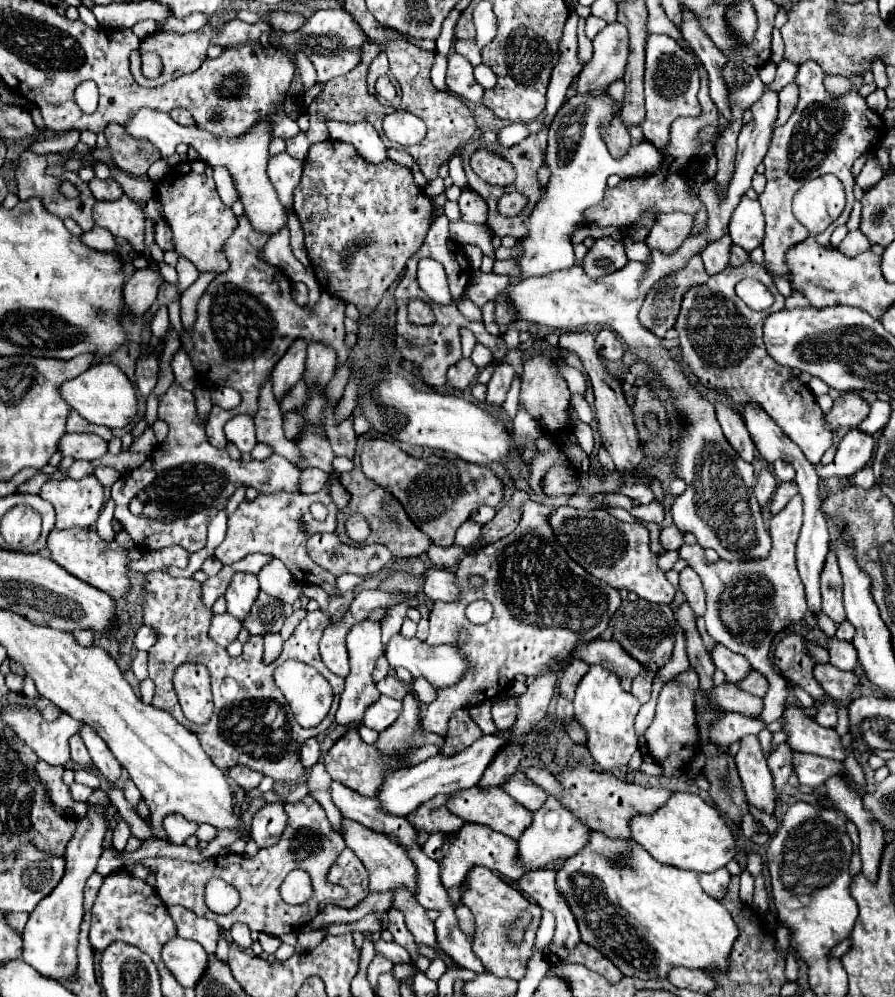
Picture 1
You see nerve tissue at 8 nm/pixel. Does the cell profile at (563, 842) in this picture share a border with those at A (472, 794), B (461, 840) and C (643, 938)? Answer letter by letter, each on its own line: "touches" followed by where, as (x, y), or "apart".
A: touches (526, 827)
B: touches (517, 856)
C: touches (582, 847)

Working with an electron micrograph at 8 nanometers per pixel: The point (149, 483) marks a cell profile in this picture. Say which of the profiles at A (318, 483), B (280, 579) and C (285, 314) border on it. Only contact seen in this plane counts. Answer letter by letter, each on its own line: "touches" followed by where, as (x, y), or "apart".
A: touches (300, 480)
B: apart
C: touches (209, 440)

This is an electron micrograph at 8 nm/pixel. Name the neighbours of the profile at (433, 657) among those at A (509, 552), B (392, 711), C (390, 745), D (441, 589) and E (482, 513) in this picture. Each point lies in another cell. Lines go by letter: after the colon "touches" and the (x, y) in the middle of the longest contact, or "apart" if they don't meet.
A: touches (460, 654)
B: apart
C: apart
D: apart
E: apart

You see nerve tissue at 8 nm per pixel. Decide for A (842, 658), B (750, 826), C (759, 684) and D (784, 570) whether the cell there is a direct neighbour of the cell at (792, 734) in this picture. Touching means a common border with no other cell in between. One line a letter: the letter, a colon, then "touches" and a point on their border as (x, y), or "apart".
A: apart
B: apart
C: apart
D: touches (782, 710)

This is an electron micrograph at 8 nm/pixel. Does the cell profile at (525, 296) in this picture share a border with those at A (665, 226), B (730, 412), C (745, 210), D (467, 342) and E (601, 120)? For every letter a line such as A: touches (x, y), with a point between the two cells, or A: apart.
A: touches (674, 251)
B: touches (728, 439)
C: touches (732, 211)
D: apart
E: touches (530, 278)

